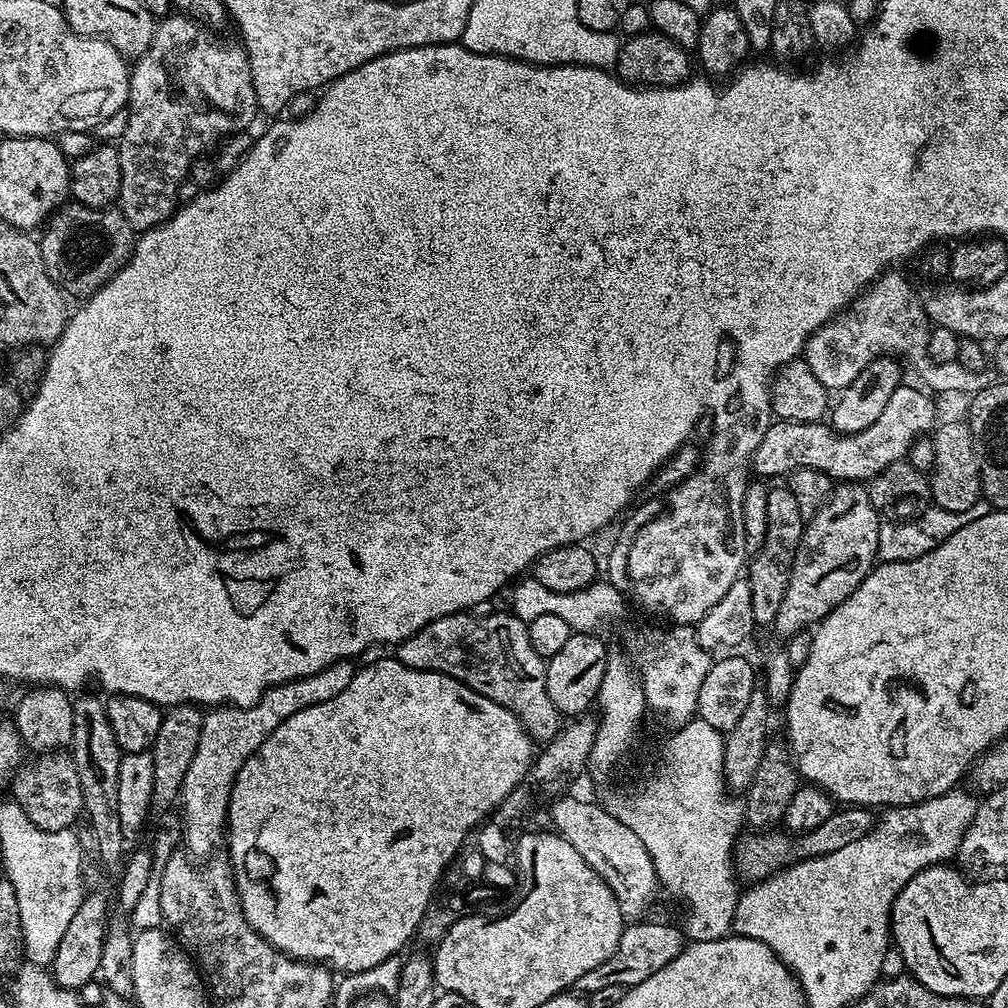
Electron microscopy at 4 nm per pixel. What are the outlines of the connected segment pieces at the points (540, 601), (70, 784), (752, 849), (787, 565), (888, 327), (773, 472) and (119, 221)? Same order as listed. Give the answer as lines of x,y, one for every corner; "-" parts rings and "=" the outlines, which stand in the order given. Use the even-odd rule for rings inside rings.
520,578
515,581
511,592
510,611
512,615
527,622
539,618
542,614
559,612
562,618
566,618
566,622
572,627
573,632
595,633
600,630
596,628
602,627
607,620
614,619
621,612
623,604
626,604
624,594
604,578
597,579
596,583
586,586
582,590
574,590
570,594
558,594
547,586
542,586
542,582
531,578
=
44,754
32,765
20,768
16,774
16,779
10,785
11,795
17,804
22,806
22,810
42,830
62,830
63,828
72,828
75,820
81,819
84,812
84,799
82,798
82,786
78,782
78,770
72,764
71,755
68,754
=
844,806
834,810
822,826
812,832
789,835
784,830
752,830
737,839
734,849
734,871
741,881
755,882
765,880
790,864
800,860
809,860
811,856
834,854
834,850
842,850
842,846
850,846
850,842
858,842
871,830
874,823
874,812
863,806
-
841,811
841,812
840,812
=
787,486
769,487
766,498
766,538
762,538
762,546
751,553
746,564
746,579
750,586
750,602
754,609
754,622
757,626
775,625
778,614
782,610
782,602
786,598
786,590
790,582
790,570
794,566
794,558
798,546
802,542
805,521
798,510
797,499
=
889,270
883,276
876,277
844,311
839,312
833,320
827,320
817,332
812,333
804,347
802,359
810,366
810,370
814,370
814,378
818,378
818,382
822,382
822,386
829,390
850,386
850,382
854,382
854,378
858,378
858,374
862,374
862,370
866,370
866,366
870,366
870,362
874,362
879,356
899,358
904,362
909,360
916,368
926,363
924,380
933,393
975,394
989,388
994,383
991,371
975,372
955,362
929,362
930,321
923,314
908,316
908,308
919,309
921,304
918,292
916,296
915,290
908,285
907,278
900,270
=
908,386
894,390
878,422
874,422
874,426
866,426
866,430
858,430
856,434
843,436
819,420
776,420
772,425
769,423
762,431
762,442
758,442
758,450
754,450
752,455
751,471
755,475
757,472
760,478
784,478
800,468
809,468
828,475
833,482
868,482
891,463
905,459
912,444
933,431
938,420
936,408
932,405
933,397
927,391
924,392
=
75,202
65,203
59,210
53,212
47,223
43,225
40,234
38,243
42,262
46,266
46,274
50,274
50,278
60,287
61,292
69,297
80,296
79,298
93,296
106,281
112,279
128,263
138,239
136,229
132,227
119,207
87,208
85,204

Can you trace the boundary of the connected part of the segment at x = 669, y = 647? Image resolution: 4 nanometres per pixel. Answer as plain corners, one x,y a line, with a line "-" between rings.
664,626
668,628
644,628
636,636
636,648
640,651
638,669
644,684
645,702
652,712
664,716
671,726
688,723
696,716
698,690
710,666
714,663
709,649
700,645
692,626

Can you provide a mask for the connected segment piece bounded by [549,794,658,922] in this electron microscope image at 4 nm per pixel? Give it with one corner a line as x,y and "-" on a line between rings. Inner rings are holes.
564,794
551,803
549,810
553,829
557,835
566,838
586,864
610,886
625,921
639,921
643,917
640,915
651,906
652,899
658,893
654,862
646,846
642,846
638,834
634,834
630,826
622,826
622,822
618,822
618,818
614,818
603,805
570,795

